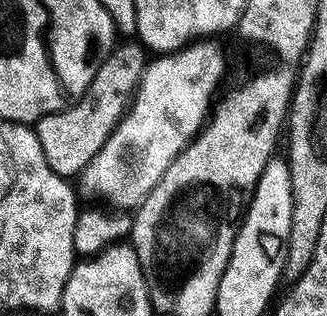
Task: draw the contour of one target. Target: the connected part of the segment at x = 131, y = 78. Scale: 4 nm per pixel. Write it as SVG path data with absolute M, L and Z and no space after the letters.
M126 42L115 47L81 102L70 104L62 111L38 121L36 131L40 138L40 147L44 150L48 166L52 166L56 174L73 181L81 177L92 158L96 158L96 154L104 150L108 138L126 116L132 103L132 94L137 92L138 84L146 72L147 61L142 60L142 52L144 53L143 45L138 42Z

